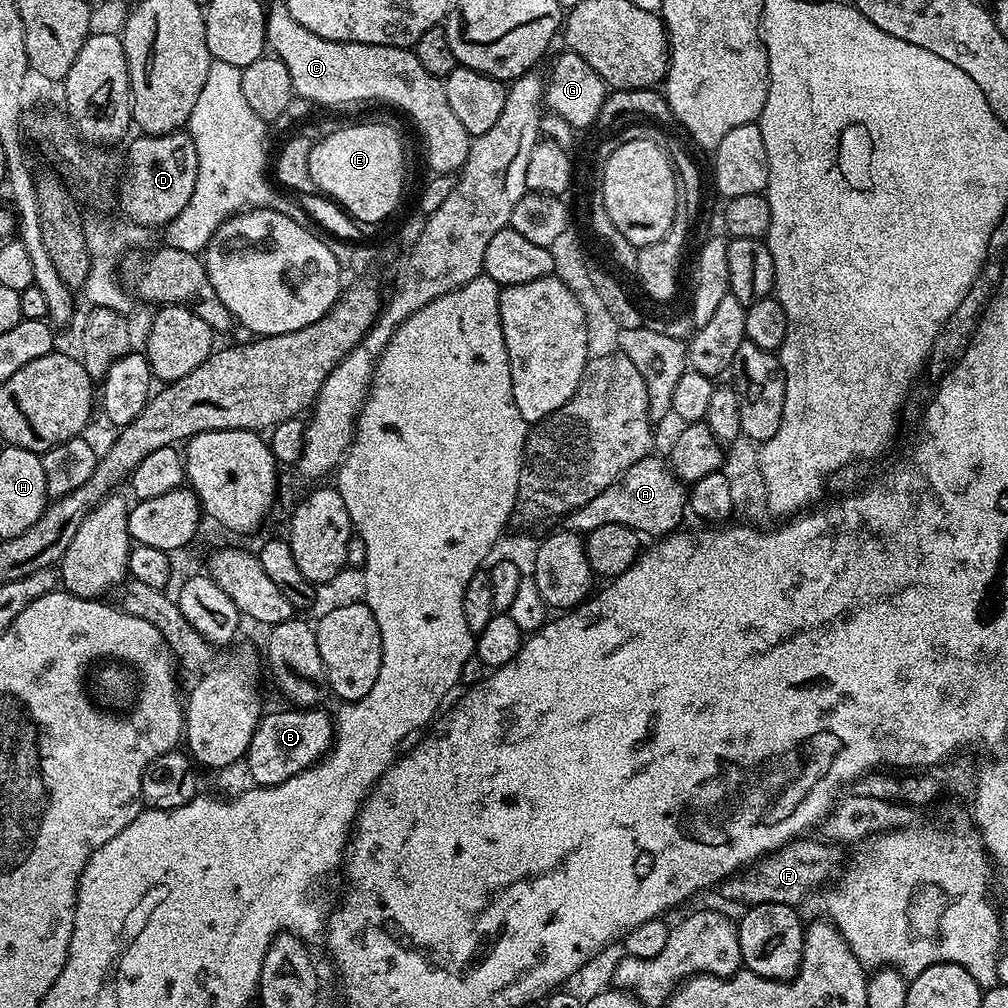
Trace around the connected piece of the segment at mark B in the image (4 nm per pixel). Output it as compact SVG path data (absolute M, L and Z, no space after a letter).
M323 707L287 709L289 712L272 712L261 715L260 725L250 738L246 765L252 775L251 783L256 786L281 784L294 774L302 774L312 764L316 764L331 748L334 739L334 720L323 711Z

